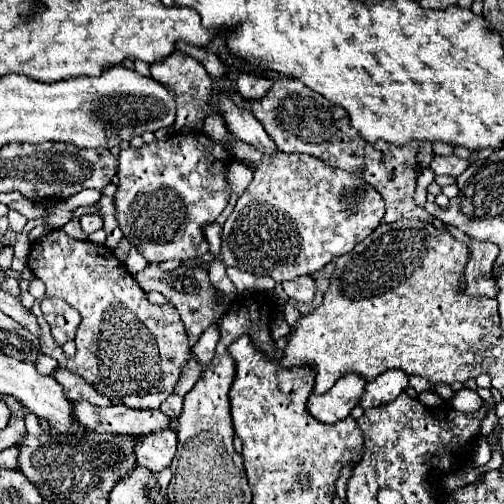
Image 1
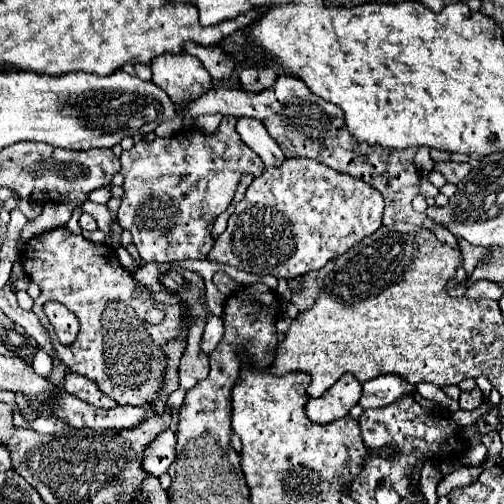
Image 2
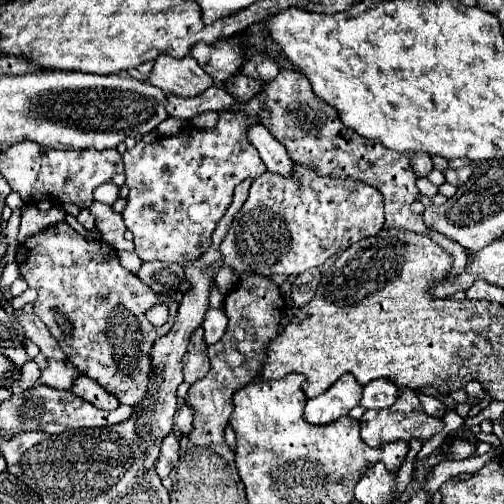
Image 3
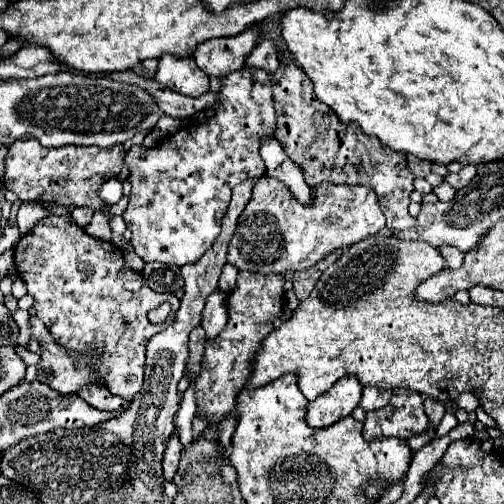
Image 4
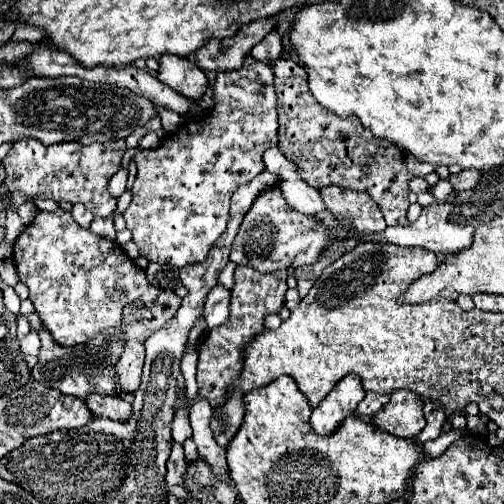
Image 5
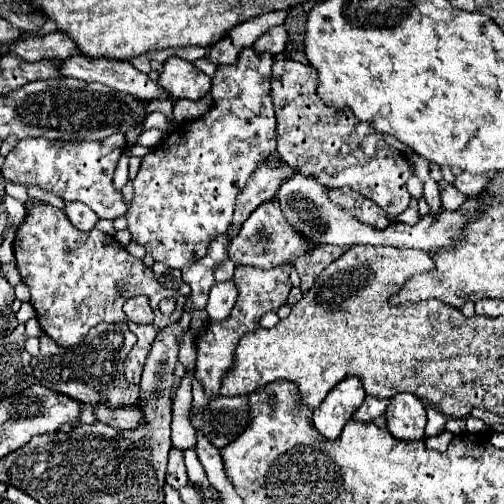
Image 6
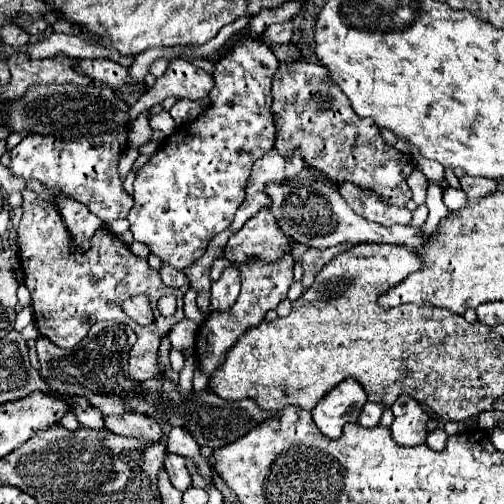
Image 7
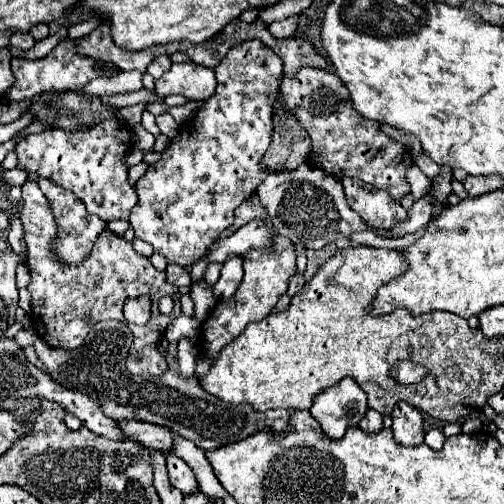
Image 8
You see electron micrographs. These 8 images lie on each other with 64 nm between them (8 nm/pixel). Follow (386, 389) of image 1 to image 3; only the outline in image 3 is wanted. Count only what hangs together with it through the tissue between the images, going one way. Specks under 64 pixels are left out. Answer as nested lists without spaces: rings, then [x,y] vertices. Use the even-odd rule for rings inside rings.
[[[374,380],[364,386],[360,406],[364,408],[388,408],[398,396],[398,386],[390,380]]]

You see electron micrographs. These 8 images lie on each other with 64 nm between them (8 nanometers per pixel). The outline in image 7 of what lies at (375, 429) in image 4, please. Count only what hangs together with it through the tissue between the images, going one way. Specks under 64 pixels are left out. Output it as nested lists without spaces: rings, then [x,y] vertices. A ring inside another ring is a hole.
[[[400,396],[392,406],[392,412],[394,412],[394,424],[390,430],[394,442],[406,447],[426,442],[428,414],[416,400],[412,400],[410,396]]]

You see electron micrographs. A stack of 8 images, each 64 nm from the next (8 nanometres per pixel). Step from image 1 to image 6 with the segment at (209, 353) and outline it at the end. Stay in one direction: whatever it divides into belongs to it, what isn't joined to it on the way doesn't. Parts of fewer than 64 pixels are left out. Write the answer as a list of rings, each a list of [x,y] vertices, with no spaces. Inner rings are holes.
[[[228,280],[228,282],[216,282],[210,290],[210,298],[208,298],[208,304],[206,304],[206,312],[212,320],[224,320],[234,302],[236,302],[236,296],[238,296],[238,288],[234,284],[234,280]]]

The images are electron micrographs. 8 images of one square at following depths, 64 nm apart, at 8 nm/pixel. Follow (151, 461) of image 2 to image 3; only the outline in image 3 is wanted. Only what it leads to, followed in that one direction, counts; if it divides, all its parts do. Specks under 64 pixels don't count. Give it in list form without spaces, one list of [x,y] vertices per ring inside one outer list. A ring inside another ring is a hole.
[[[170,432],[160,446],[160,458],[156,460],[156,472],[160,478],[168,478],[170,470],[176,466],[178,456],[180,456],[180,448],[178,448],[178,436],[174,432]]]

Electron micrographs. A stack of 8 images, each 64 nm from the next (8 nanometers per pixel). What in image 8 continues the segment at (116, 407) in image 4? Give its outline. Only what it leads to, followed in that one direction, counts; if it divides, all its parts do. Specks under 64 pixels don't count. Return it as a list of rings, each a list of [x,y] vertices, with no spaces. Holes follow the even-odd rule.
[[[136,420],[120,422],[120,428],[122,428],[122,432],[124,432],[128,438],[138,440],[138,442],[142,442],[144,446],[154,448],[154,450],[160,450],[160,452],[164,452],[164,454],[174,448],[174,436],[172,436],[172,432],[168,432],[168,428],[160,428],[160,426],[156,426],[156,424],[136,422]]]

